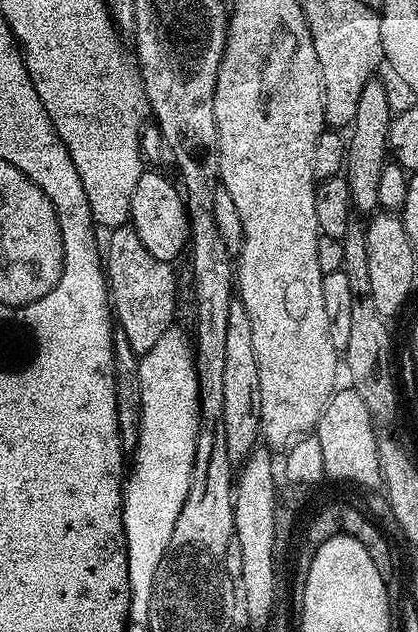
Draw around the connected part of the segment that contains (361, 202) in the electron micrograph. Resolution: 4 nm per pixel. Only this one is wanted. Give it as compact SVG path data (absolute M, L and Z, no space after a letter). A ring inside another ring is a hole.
M370 79L361 91L357 102L355 120L350 126L347 141L347 159L345 162L345 176L349 185L349 195L353 209L362 215L371 215L379 209L377 199L377 183L381 180L383 166L388 164L390 139L390 125L393 118L391 111L391 97L387 89L378 79Z

